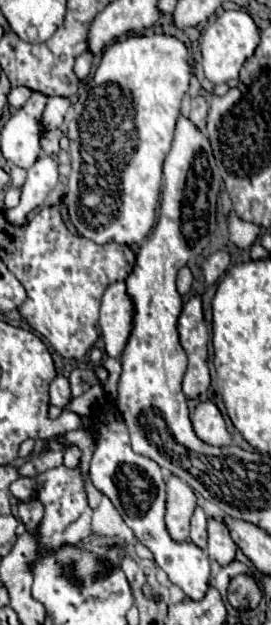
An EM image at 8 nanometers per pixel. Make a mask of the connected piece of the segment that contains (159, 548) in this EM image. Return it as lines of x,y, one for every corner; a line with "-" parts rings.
106,401
100,403
100,413
92,415
90,431
94,433
96,441
96,451
90,461
90,479
94,487
112,501
124,523
134,531
134,537
152,551
156,565
166,571
168,579
190,599
202,599
210,581
208,555
192,541
174,541
168,535
164,527
166,485
160,465
150,457
132,451
124,419

